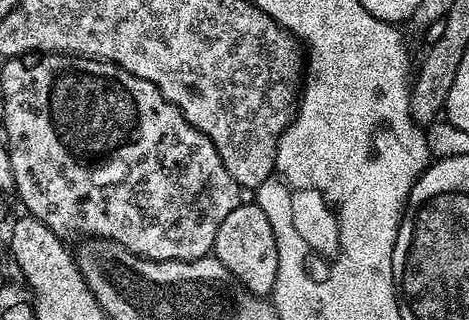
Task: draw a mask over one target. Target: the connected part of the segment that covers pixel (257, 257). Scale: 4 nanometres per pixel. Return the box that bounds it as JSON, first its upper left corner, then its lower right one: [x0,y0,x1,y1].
[212,202,279,297]

